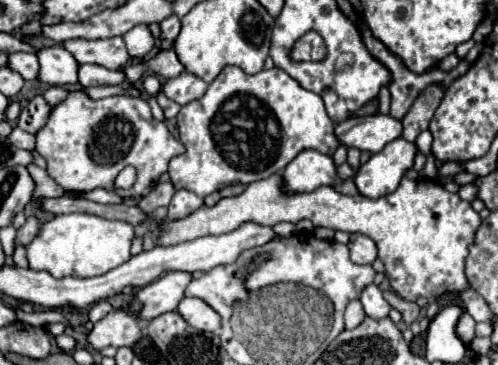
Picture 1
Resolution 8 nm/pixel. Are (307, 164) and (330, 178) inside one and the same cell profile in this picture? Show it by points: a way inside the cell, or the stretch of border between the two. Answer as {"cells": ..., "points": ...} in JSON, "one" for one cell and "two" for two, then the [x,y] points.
{"cells":"one","points":[[309,168]]}

